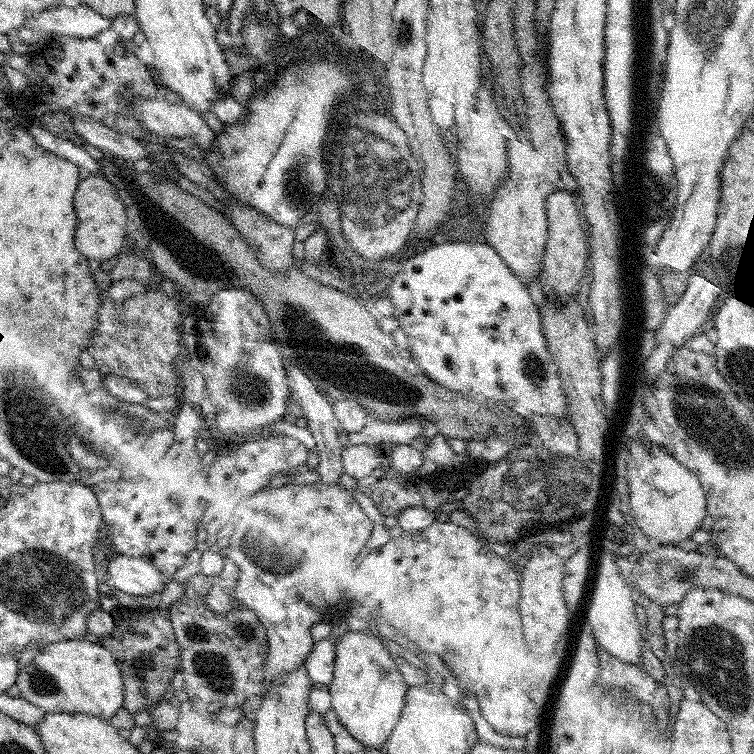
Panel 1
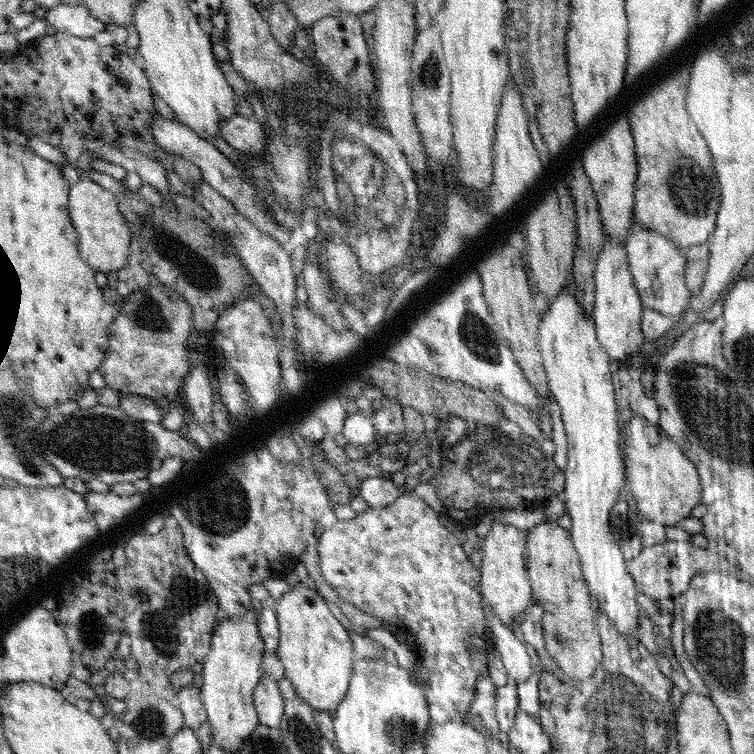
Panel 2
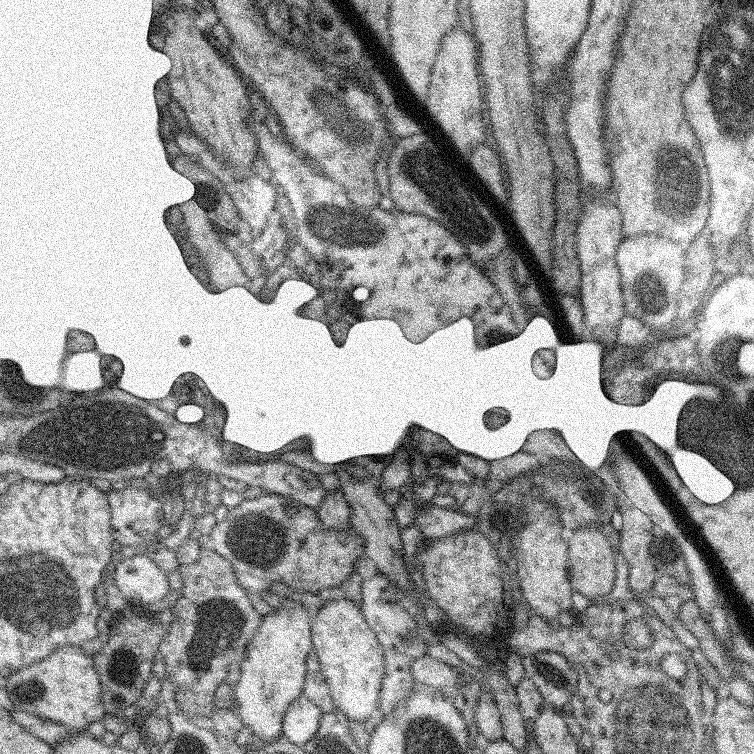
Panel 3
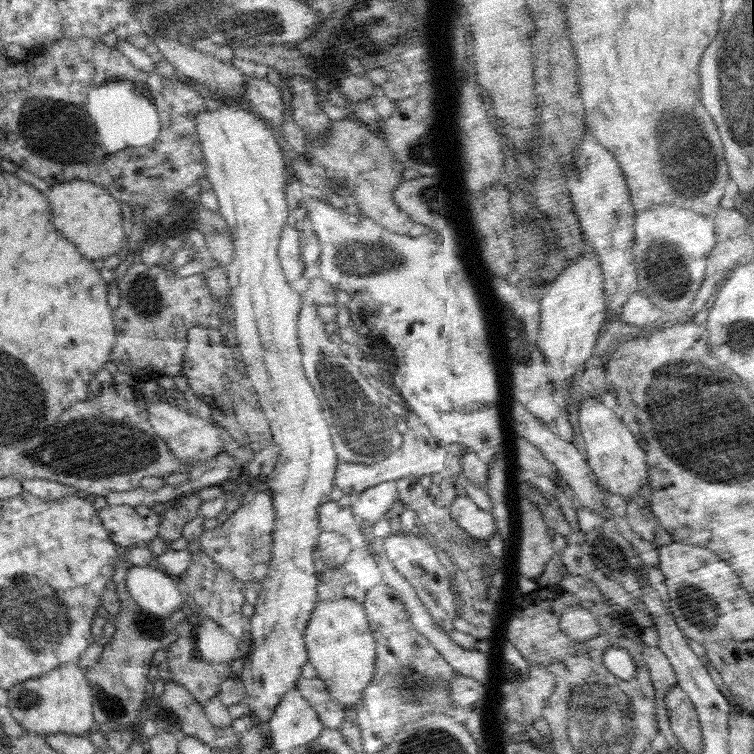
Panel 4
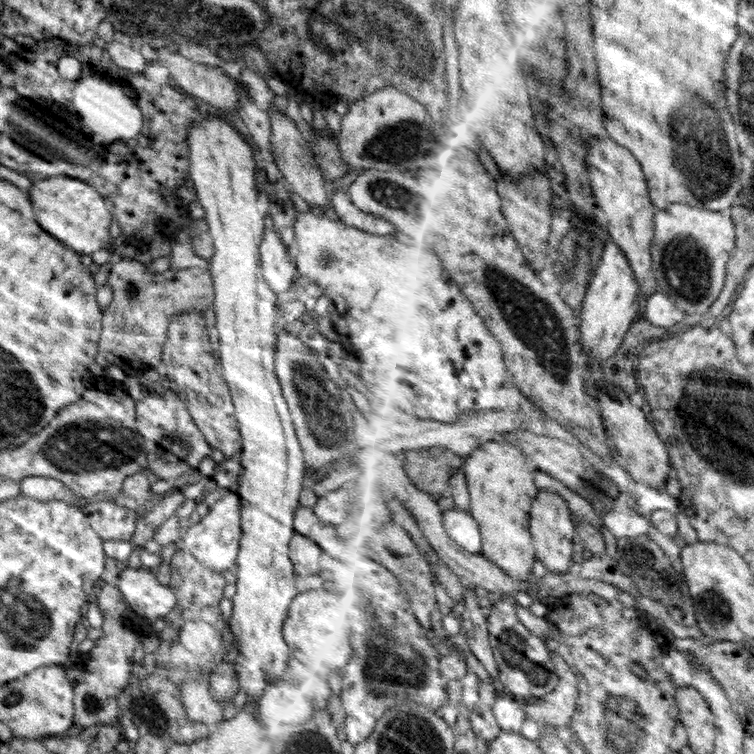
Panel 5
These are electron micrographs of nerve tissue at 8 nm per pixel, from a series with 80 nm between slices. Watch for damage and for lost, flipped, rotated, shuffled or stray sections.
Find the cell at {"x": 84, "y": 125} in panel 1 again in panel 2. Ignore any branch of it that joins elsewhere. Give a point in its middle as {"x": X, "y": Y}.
{"x": 151, "y": 173}

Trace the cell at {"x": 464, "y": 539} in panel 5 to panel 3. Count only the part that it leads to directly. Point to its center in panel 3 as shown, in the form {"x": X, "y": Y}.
{"x": 437, "y": 522}

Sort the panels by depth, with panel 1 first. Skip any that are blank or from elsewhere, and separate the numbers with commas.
1, 2, 3, 4, 5

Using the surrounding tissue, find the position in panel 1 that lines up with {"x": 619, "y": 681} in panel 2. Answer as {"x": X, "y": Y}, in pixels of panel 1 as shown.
{"x": 611, "y": 690}

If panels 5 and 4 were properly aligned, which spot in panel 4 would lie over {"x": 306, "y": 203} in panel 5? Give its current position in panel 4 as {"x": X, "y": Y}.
{"x": 336, "y": 207}

